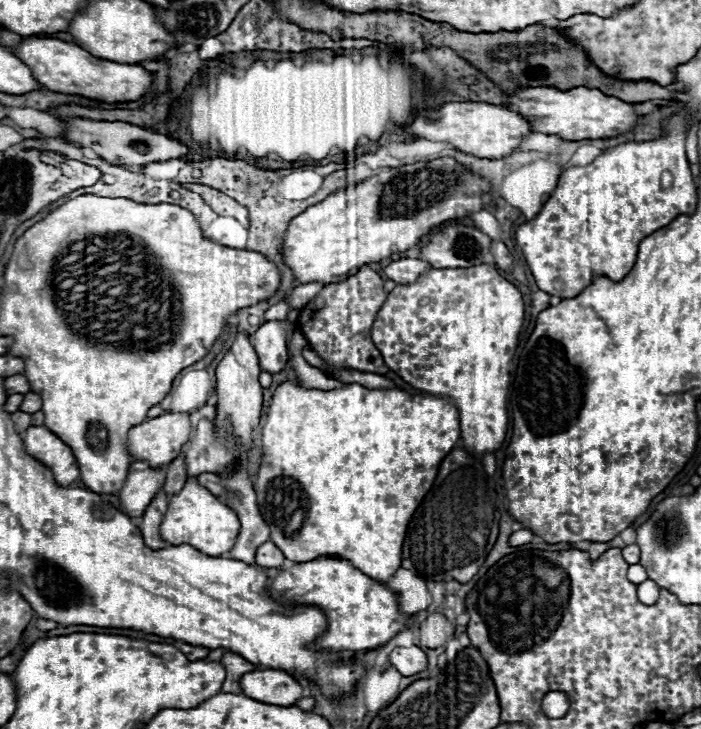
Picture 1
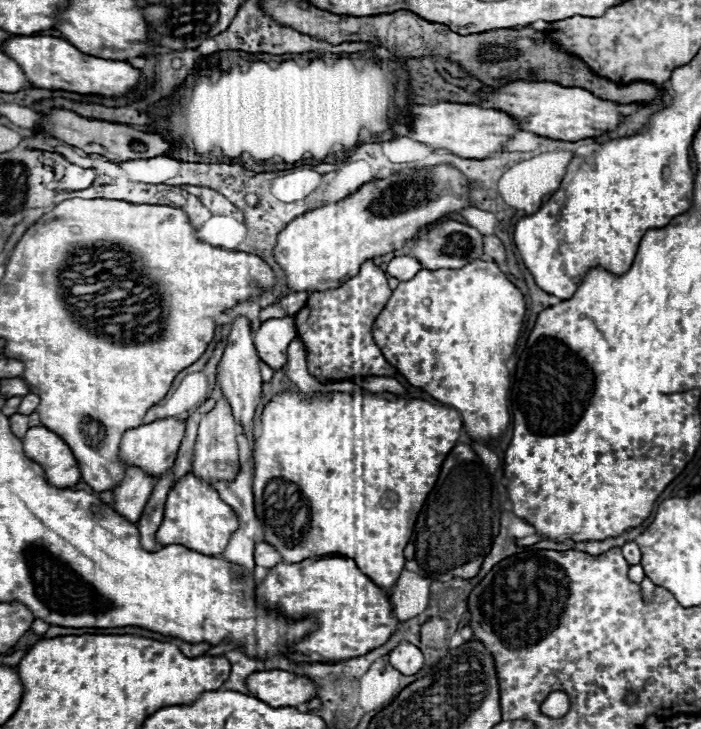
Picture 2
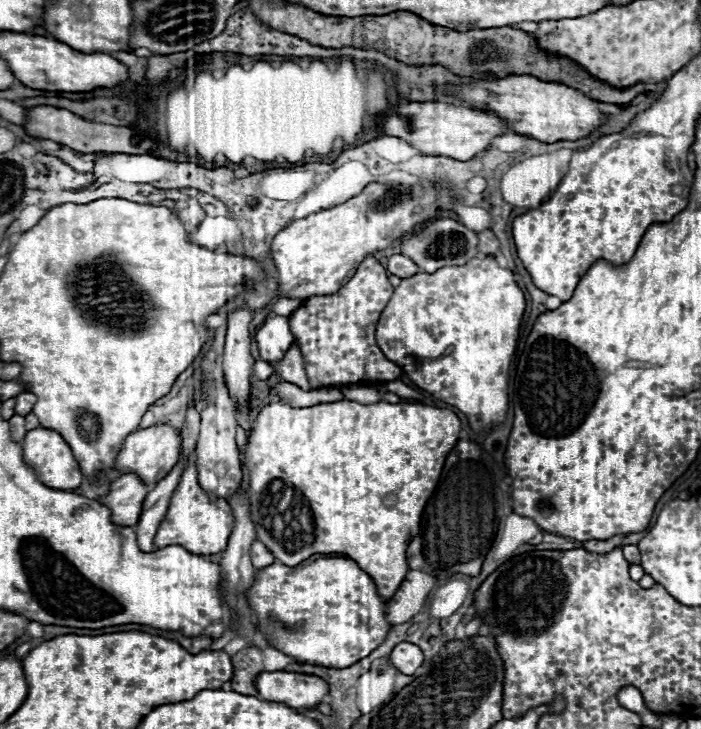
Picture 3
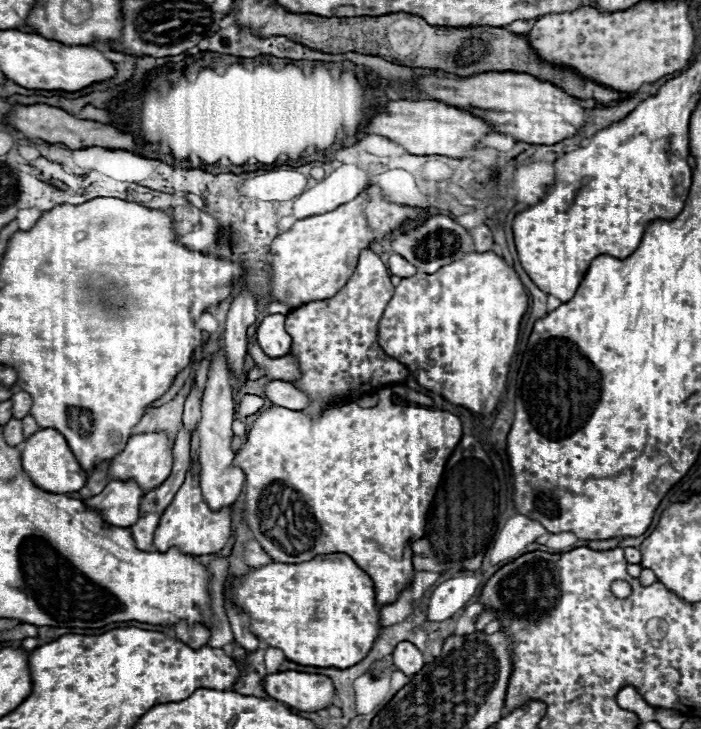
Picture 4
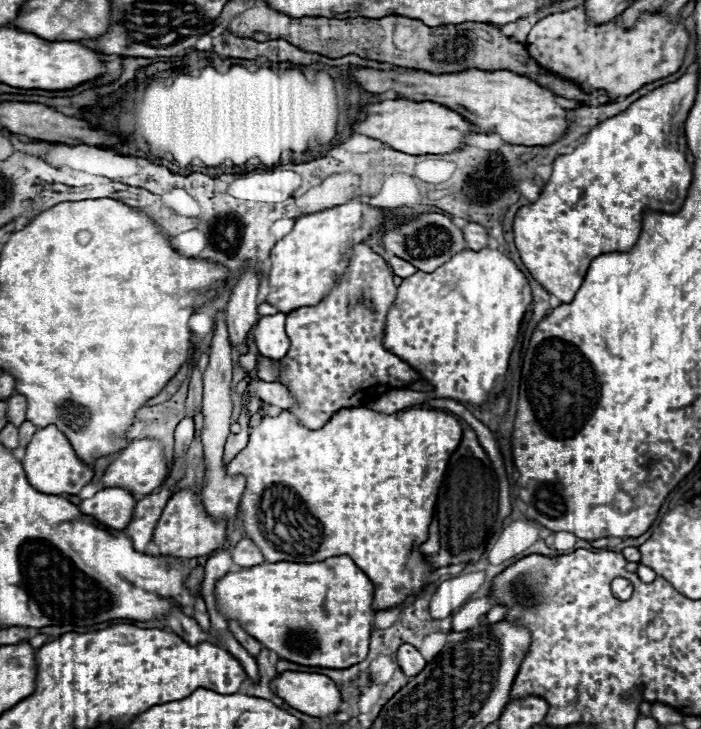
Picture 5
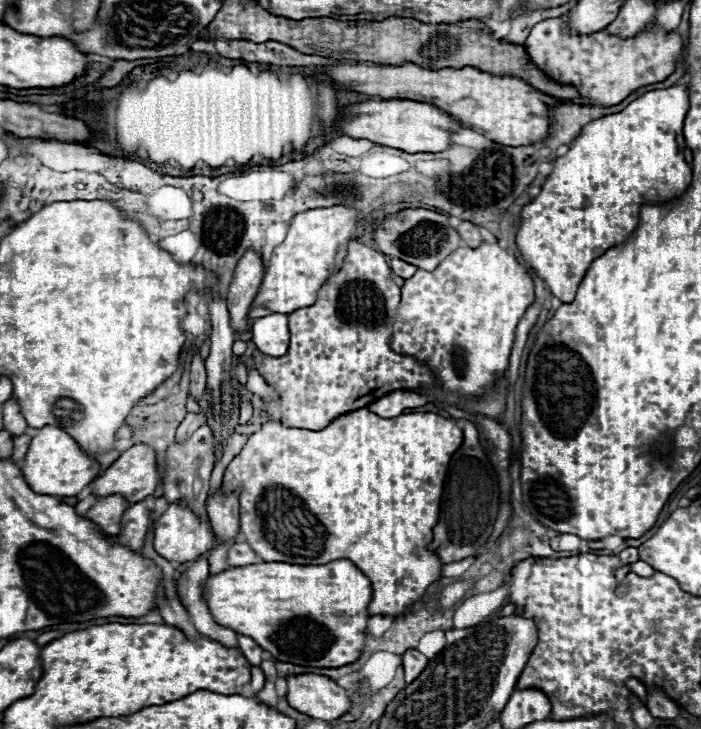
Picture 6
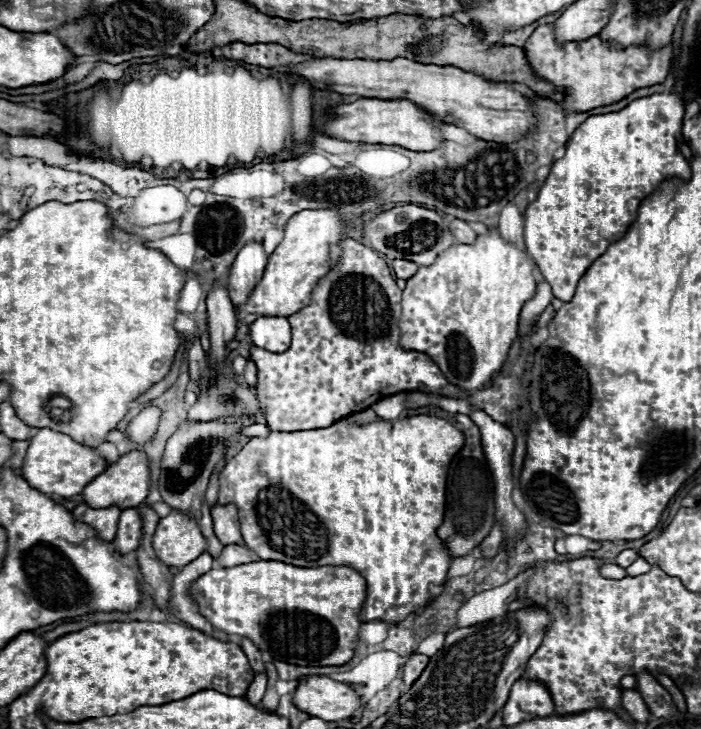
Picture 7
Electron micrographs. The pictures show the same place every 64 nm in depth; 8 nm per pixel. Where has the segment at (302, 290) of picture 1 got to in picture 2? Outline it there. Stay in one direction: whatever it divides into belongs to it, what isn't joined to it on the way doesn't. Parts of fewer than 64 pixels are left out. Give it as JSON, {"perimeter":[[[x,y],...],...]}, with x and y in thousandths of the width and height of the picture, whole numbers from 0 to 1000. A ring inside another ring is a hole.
{"perimeter":[[[425,401],[425,403],[411,403],[411,406],[405,406],[397,417],[402,420],[402,425],[411,431],[411,433],[419,433],[434,417],[437,417],[437,412],[439,412],[439,406],[442,406],[442,401]]]}

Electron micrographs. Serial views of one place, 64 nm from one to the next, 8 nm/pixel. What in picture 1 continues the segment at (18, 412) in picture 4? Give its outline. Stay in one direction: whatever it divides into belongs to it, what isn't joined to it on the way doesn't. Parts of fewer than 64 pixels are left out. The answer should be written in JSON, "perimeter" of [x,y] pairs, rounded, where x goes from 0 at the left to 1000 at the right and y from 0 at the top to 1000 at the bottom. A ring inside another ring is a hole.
{"perimeter":[[[49,538],[34,540],[34,551],[29,554],[29,562],[31,562],[31,565],[49,568],[49,565],[54,565],[57,560],[60,560],[60,546],[57,546],[54,540],[49,540]]]}

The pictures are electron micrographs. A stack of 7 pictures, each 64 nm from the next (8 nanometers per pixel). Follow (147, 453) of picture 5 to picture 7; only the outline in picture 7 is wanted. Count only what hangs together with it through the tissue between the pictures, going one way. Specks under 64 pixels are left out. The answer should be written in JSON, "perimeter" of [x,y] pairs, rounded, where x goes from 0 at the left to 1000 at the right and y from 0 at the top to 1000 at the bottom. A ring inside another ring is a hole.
{"perimeter":[[[191,617],[185,623],[177,623],[168,634],[157,636],[143,653],[137,653],[128,664],[123,664],[114,678],[117,678],[117,689],[134,700],[157,697],[157,694],[183,700],[183,697],[194,697],[205,689],[211,669],[214,669],[214,645],[211,645],[208,623],[203,617]]]}

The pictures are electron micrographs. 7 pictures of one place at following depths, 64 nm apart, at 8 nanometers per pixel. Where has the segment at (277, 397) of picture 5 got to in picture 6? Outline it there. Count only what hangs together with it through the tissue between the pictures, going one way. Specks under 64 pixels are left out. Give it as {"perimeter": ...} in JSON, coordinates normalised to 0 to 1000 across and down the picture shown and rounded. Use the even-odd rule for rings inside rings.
{"perimeter":[[[354,505],[354,524],[351,524],[351,535],[359,540],[368,540],[374,546],[385,546],[391,543],[388,532],[374,521],[374,516],[368,513],[365,505]]]}

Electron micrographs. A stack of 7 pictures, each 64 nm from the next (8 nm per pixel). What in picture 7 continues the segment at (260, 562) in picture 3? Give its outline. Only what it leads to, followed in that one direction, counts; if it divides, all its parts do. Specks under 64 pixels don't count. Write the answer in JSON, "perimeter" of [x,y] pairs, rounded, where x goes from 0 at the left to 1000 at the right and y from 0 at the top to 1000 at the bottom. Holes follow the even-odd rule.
{"perimeter":[[[328,746],[328,749],[320,749],[317,760],[308,765],[308,774],[320,776],[320,779],[328,779],[328,776],[351,774],[351,771],[359,771],[359,768],[362,768],[362,763],[359,763],[359,757],[351,749]]]}

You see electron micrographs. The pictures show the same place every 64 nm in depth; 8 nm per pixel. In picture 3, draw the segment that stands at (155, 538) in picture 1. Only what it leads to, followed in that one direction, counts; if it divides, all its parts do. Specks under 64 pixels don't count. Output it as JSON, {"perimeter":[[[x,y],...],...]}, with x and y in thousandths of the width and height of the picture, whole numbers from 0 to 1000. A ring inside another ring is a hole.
{"perimeter":[[[257,628],[254,636],[245,642],[245,647],[234,658],[228,658],[228,664],[223,664],[208,678],[208,686],[205,686],[205,694],[203,694],[203,705],[200,705],[200,713],[194,719],[197,749],[200,749],[203,757],[223,754],[217,741],[220,741],[220,733],[223,733],[223,727],[228,722],[228,713],[234,711],[234,702],[240,700],[245,678],[248,678],[251,667],[257,664],[260,647],[262,647],[262,631]]]}

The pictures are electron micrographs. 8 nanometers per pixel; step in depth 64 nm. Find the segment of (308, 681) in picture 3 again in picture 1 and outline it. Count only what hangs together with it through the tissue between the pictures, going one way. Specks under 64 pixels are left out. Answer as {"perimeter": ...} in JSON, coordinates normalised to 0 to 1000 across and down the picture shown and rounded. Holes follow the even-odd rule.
{"perimeter":[[[362,919],[348,925],[342,938],[351,955],[394,968],[417,968],[434,955],[428,936],[402,919]]]}

